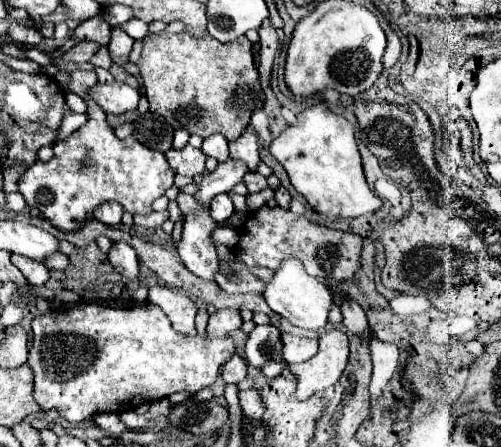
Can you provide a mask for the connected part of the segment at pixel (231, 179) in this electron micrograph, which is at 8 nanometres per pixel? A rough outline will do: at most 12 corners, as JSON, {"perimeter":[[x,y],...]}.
{"perimeter":[[235,159],[219,163],[199,183],[195,199],[211,203],[243,181],[247,165]]}

